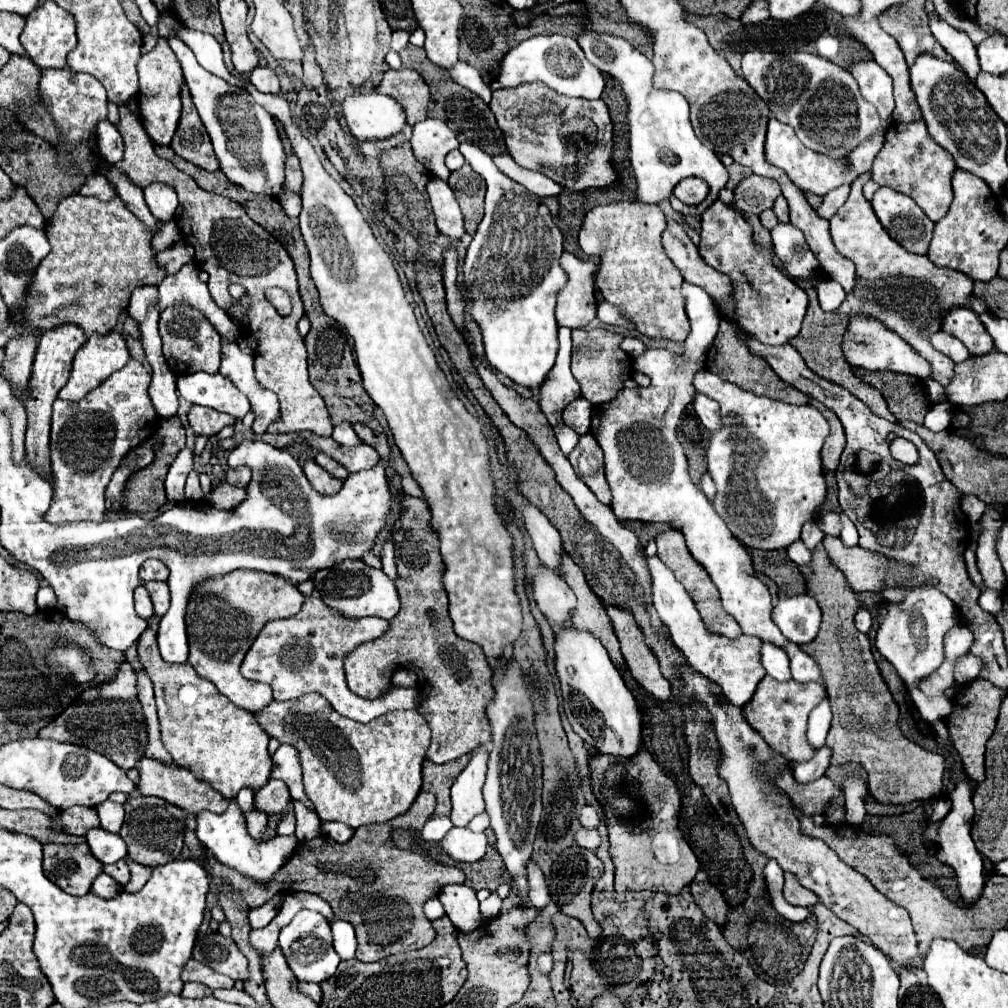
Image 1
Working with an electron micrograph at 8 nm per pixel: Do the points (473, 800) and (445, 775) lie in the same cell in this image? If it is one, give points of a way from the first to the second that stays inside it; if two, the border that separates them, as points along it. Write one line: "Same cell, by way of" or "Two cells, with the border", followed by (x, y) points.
Two cells, with the border (450, 817), (452, 812), (451, 788), (457, 776), (469, 765), (472, 753)

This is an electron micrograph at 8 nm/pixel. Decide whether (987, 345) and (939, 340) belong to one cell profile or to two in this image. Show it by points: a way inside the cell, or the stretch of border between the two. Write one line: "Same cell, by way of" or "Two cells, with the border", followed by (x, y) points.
Two cells, with the border (941, 330), (963, 342), (970, 355)

